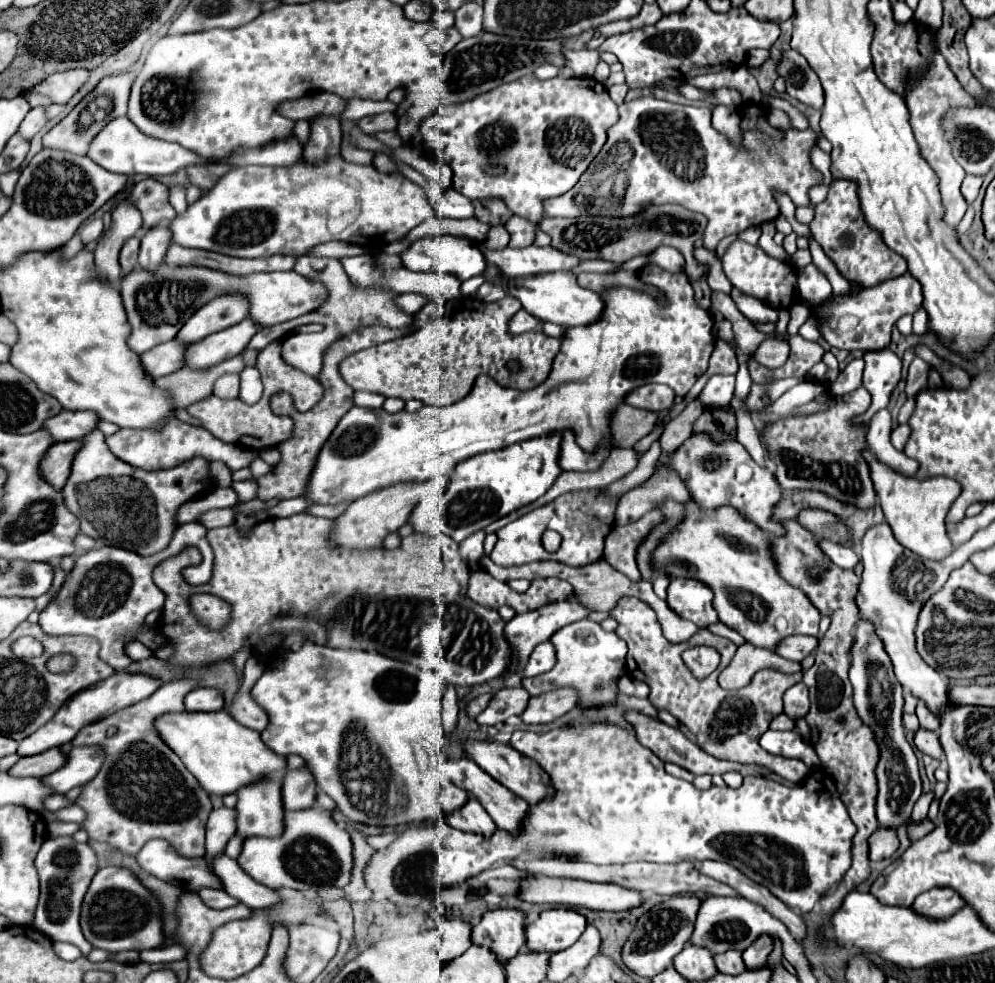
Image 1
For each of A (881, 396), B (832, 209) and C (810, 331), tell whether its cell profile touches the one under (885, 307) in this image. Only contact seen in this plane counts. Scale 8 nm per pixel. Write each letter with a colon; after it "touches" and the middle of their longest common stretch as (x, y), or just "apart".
A: touches (875, 350)
B: touches (884, 281)
C: touches (817, 325)

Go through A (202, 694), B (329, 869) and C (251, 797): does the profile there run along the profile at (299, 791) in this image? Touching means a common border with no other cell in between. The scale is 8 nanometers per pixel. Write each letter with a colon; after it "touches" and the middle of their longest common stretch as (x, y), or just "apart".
A: apart
B: touches (299, 809)
C: touches (280, 795)

